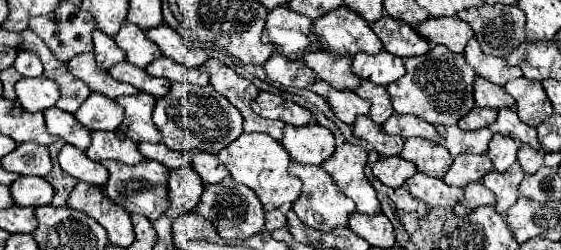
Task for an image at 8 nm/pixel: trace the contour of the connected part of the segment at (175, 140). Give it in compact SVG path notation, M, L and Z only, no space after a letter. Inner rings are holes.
M173 83L171 91L161 97L153 111L153 123L163 135L163 143L169 149L189 153L193 149L219 153L223 147L233 143L243 133L241 113L223 97L213 91L211 85L181 85Z

